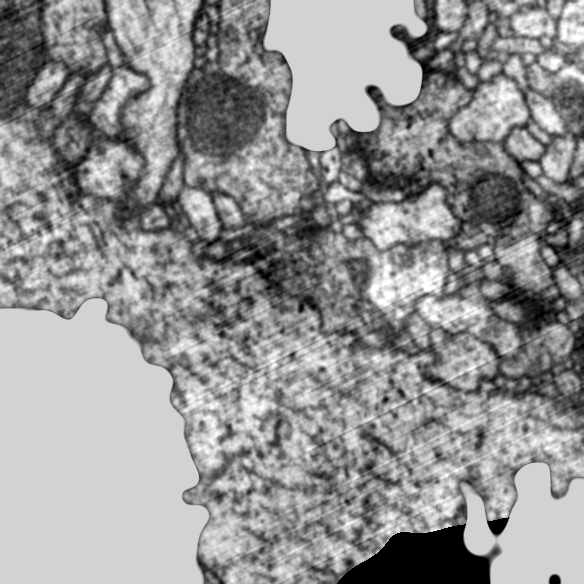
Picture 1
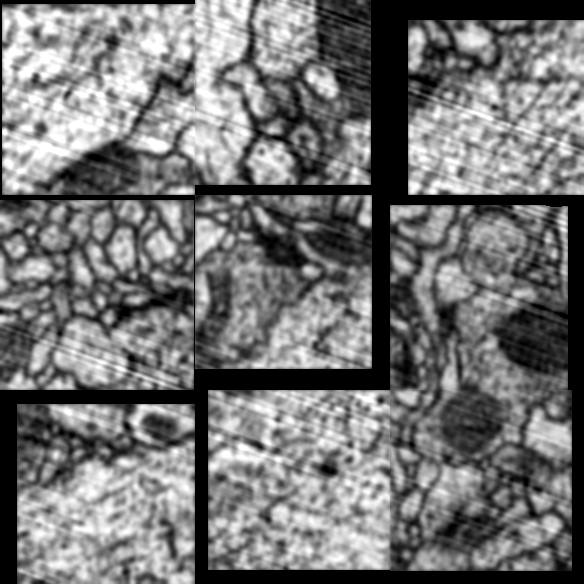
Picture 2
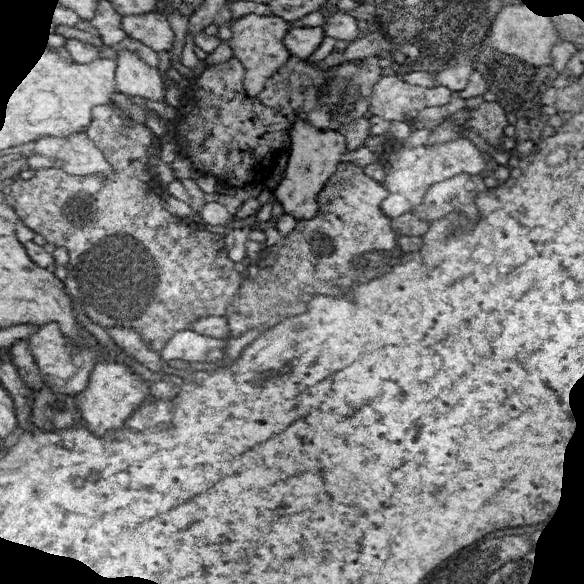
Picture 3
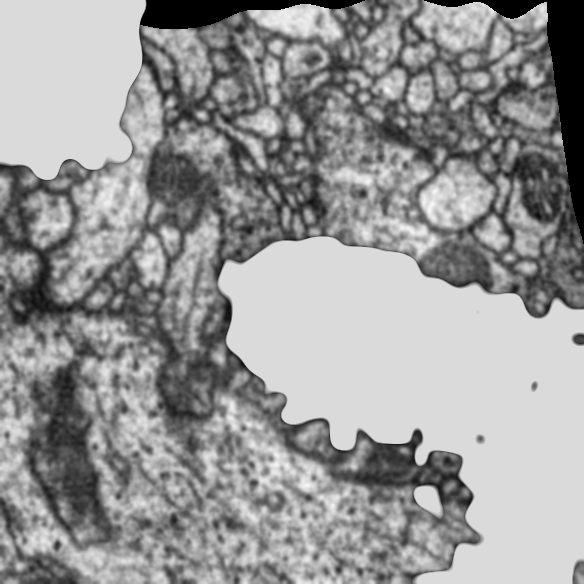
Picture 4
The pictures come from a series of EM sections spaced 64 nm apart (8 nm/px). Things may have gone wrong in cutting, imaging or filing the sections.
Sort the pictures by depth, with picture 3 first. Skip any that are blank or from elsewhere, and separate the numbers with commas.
3, 1, 2, 4

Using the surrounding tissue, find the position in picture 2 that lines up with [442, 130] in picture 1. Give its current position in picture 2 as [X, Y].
[140, 367]

